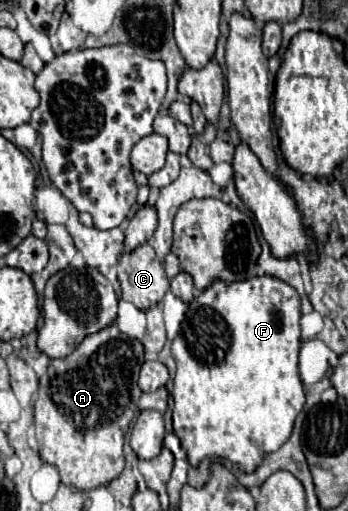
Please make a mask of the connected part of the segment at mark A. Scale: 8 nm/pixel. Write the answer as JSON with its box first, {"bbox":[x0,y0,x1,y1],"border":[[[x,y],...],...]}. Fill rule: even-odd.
{"bbox":[34,323,144,491],"border":[[[112,323],[112,327],[98,331],[96,335],[88,335],[88,339],[84,339],[80,347],[76,347],[76,351],[66,359],[50,361],[46,375],[40,377],[40,387],[34,403],[38,451],[44,463],[50,463],[58,469],[64,485],[76,487],[78,491],[92,491],[96,487],[108,485],[122,473],[124,435],[134,417],[136,401],[142,395],[138,387],[140,363],[144,363],[142,343],[120,333],[116,323]]]}

